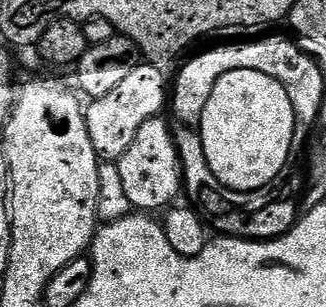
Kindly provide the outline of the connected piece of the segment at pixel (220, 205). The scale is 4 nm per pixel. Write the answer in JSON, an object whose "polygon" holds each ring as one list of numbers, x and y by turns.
{"polygon":[[178,125,173,130,173,143,177,146,177,155,181,161,181,185,188,205,201,216,202,222,210,231,227,238,246,240,272,240,285,235,282,230,273,230,265,226,265,189,263,190,228,190,211,172,207,156,203,152,203,140,200,133,192,126]]}

